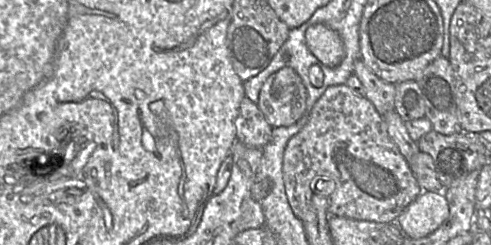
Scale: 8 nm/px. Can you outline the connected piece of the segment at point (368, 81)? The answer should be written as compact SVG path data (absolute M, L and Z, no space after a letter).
M361 58L354 62L354 74L365 89L365 97L372 102L382 116L395 110L396 88L394 84L380 79L370 70Z

